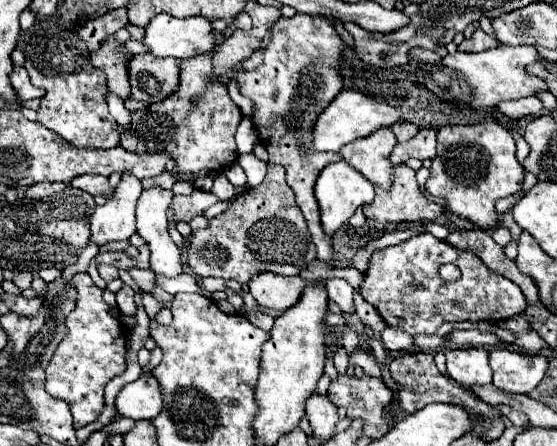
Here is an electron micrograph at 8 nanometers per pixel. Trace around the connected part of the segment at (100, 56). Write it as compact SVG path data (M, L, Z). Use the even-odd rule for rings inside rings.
M114 36L104 38L100 48L92 52L92 64L106 74L108 88L120 98L130 98L130 80L128 80L128 62L132 54L124 50L124 44Z

